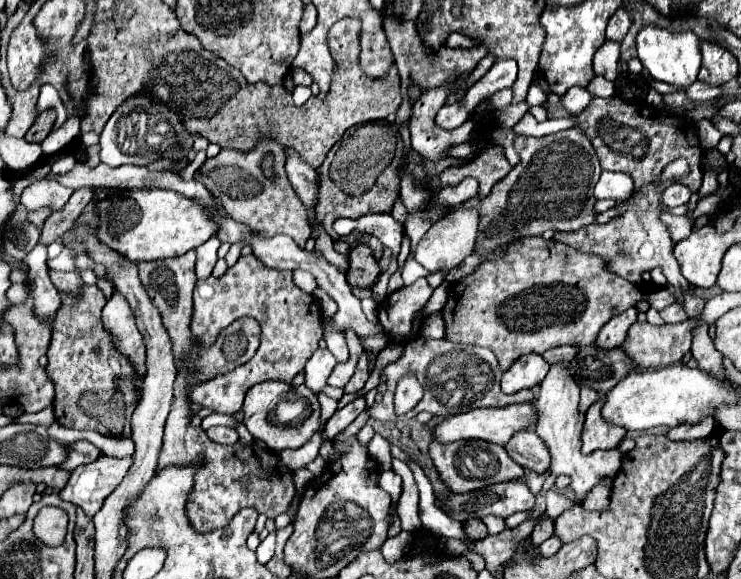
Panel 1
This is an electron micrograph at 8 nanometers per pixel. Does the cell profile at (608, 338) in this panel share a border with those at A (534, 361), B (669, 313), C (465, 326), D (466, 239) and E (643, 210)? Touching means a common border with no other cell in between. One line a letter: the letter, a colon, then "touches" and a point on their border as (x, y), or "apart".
A: apart
B: apart
C: touches (610, 319)
D: apart
E: apart

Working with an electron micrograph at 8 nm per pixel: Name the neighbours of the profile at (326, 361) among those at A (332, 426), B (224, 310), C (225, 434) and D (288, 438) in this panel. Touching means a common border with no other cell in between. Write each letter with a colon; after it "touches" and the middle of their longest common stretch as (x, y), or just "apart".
A: apart
B: touches (308, 359)
C: apart
D: touches (310, 389)

